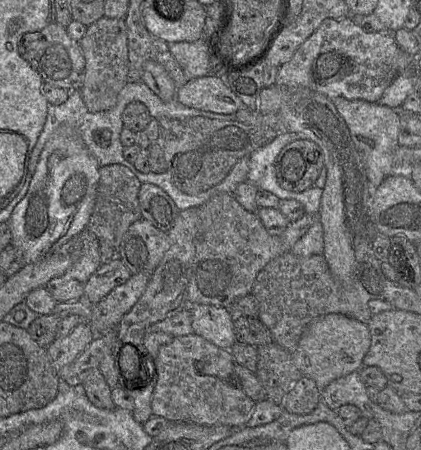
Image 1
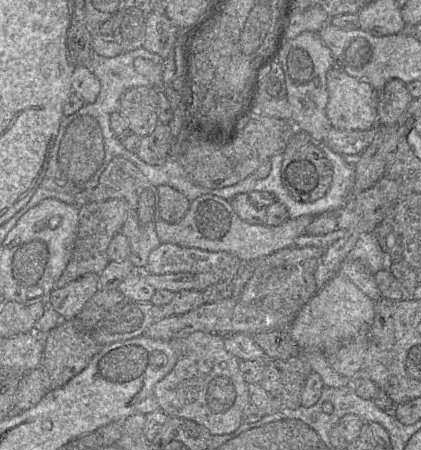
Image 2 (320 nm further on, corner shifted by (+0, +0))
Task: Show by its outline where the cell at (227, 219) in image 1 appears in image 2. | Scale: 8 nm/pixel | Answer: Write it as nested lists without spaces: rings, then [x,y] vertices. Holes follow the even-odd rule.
[[[118,289],[98,290],[82,310],[69,320],[73,321],[79,332],[89,334],[100,346],[105,346],[144,335],[153,323],[170,316],[185,314],[204,303],[203,294],[198,290],[176,292],[171,302],[163,306],[156,306],[150,302],[137,302],[126,297]]]

